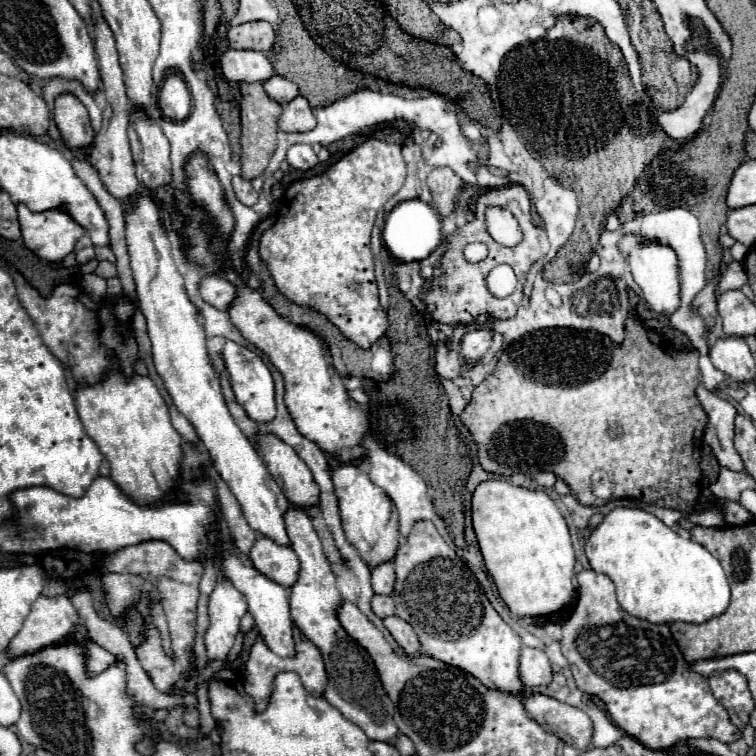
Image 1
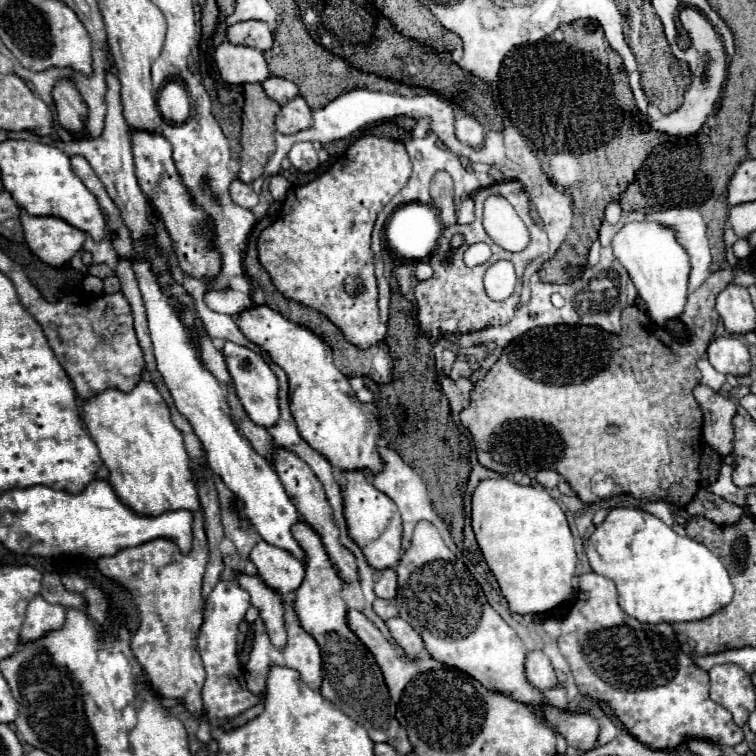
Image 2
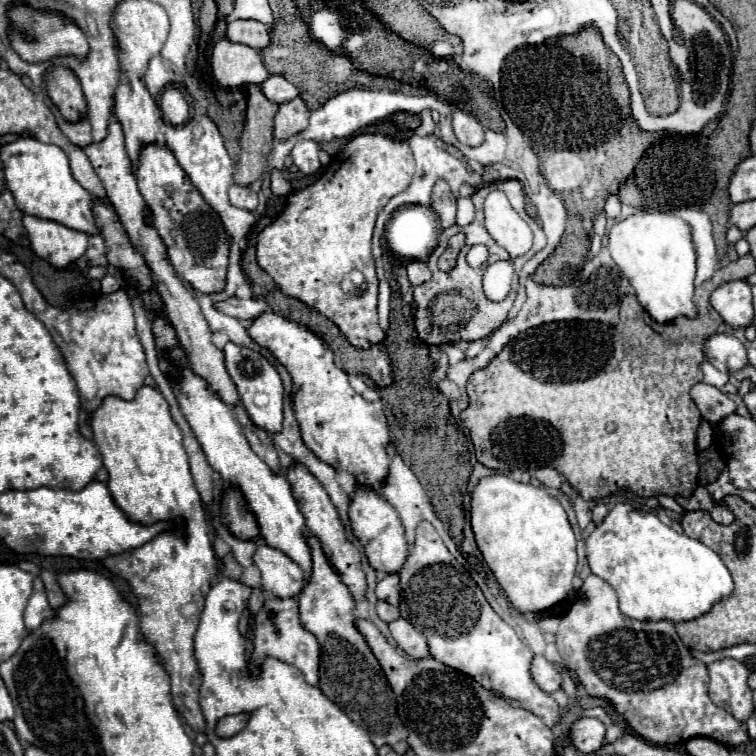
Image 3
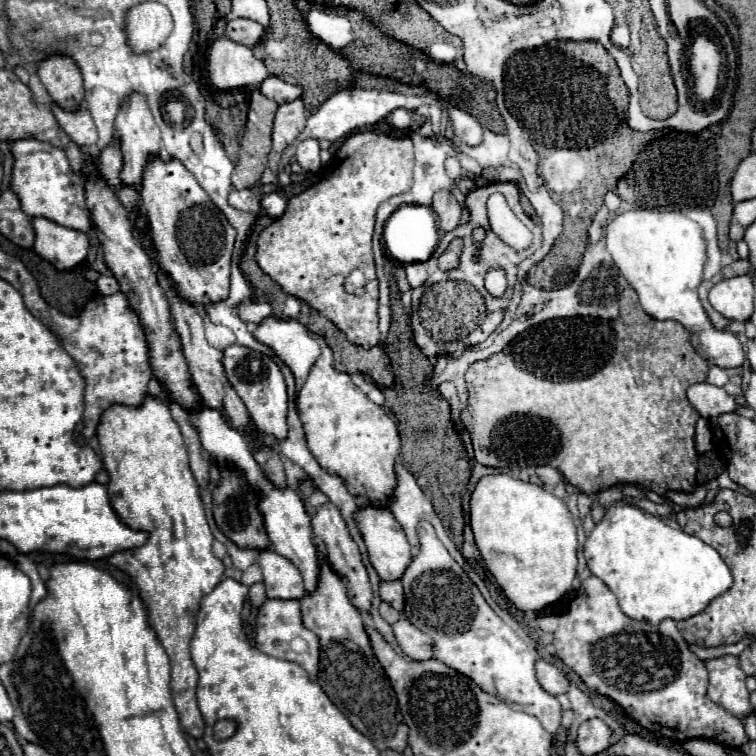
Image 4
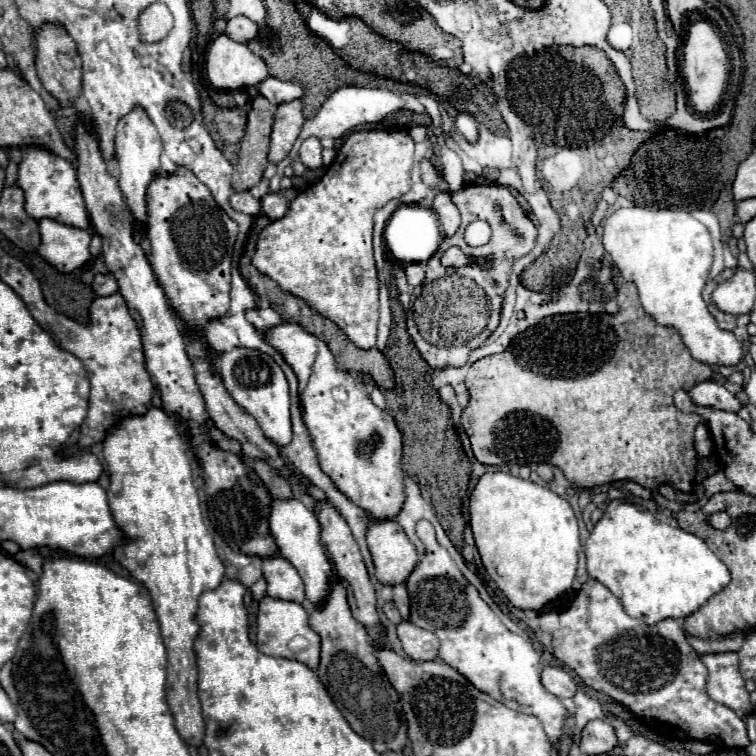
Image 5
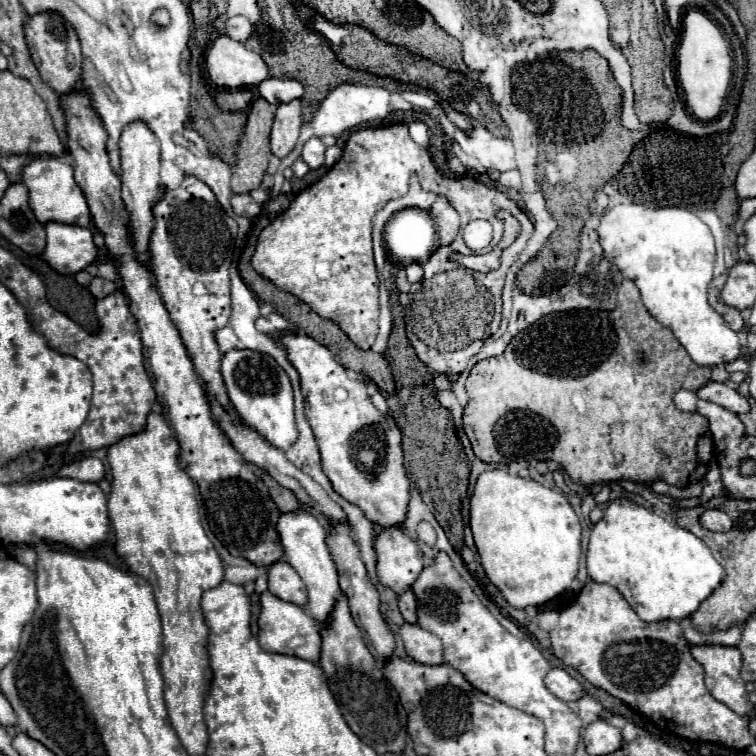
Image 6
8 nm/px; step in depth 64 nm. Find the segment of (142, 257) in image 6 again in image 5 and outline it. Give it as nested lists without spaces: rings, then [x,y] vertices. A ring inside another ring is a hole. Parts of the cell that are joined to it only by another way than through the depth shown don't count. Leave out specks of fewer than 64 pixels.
[[[136,108],[118,122],[118,128],[116,128],[116,160],[120,164],[118,182],[120,182],[124,200],[130,208],[134,220],[140,226],[146,226],[146,218],[148,218],[146,190],[148,190],[148,184],[152,184],[152,180],[160,174],[160,154],[162,154],[160,136],[158,136],[154,124],[150,122],[150,118],[144,114],[144,110]]]

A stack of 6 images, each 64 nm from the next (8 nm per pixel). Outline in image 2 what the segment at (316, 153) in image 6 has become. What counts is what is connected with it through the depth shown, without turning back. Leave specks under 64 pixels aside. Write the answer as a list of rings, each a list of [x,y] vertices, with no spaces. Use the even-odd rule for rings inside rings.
[[[298,142],[298,144],[294,144],[290,154],[288,154],[288,158],[302,172],[312,172],[312,170],[318,168],[318,154],[316,154],[312,142]]]

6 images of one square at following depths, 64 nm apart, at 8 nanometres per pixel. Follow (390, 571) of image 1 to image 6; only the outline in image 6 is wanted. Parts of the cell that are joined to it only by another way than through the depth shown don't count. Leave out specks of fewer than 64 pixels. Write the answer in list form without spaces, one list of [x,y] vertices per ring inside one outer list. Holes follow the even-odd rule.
[[[410,590],[400,596],[398,606],[400,606],[400,612],[402,612],[404,620],[408,624],[416,624],[416,608],[418,608],[418,604],[416,604],[416,596]]]

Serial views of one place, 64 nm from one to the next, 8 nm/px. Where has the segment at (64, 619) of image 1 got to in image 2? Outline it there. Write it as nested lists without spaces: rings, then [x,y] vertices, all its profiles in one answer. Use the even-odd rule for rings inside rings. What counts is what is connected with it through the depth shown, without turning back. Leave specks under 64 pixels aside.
[[[34,596],[26,610],[26,620],[20,632],[22,642],[30,642],[40,638],[48,630],[56,630],[64,624],[64,606],[48,604],[42,596]]]

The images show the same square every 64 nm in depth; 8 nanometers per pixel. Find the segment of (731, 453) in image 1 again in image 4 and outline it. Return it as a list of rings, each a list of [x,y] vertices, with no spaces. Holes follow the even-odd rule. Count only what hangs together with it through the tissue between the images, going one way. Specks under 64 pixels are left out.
[[[702,382],[702,384],[694,384],[688,388],[686,392],[690,404],[704,416],[704,418],[712,418],[712,416],[720,416],[724,412],[734,412],[736,410],[736,400],[720,386]]]

